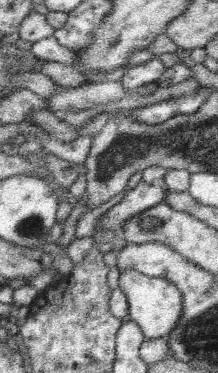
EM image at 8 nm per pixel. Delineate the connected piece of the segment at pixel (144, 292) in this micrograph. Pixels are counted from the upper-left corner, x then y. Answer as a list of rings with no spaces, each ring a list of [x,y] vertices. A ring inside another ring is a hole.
[[[129,269],[120,272],[119,287],[129,300],[130,320],[140,324],[147,339],[168,338],[179,324],[181,315],[184,315],[186,296],[171,280]]]

